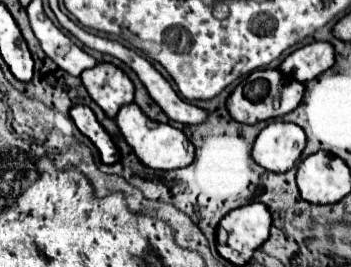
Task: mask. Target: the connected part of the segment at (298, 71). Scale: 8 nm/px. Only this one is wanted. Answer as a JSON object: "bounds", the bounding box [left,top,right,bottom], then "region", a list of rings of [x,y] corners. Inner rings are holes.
{"bounds":[278,43,334,81],"region":[[[310,43],[290,53],[278,67],[280,73],[296,81],[316,79],[334,65],[334,47],[330,43]]]}

